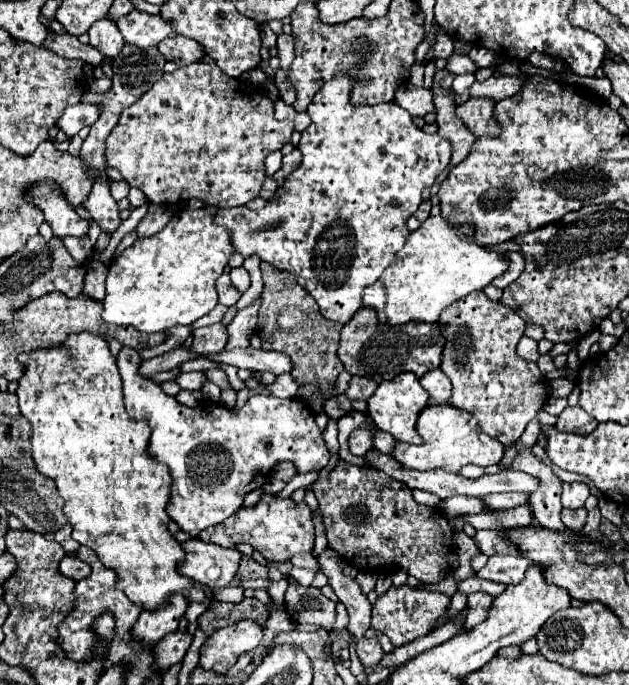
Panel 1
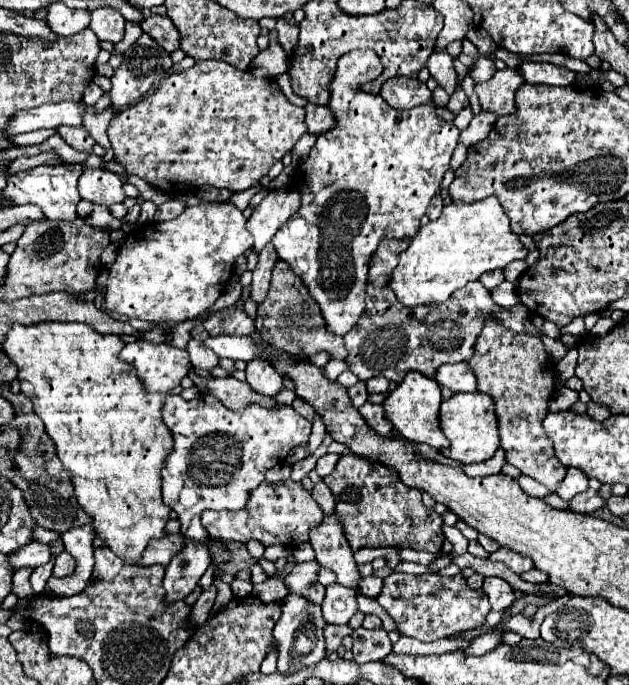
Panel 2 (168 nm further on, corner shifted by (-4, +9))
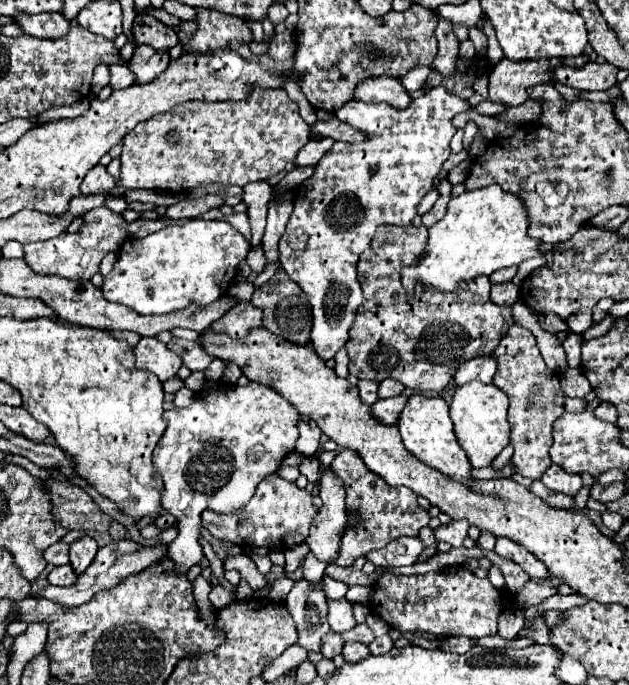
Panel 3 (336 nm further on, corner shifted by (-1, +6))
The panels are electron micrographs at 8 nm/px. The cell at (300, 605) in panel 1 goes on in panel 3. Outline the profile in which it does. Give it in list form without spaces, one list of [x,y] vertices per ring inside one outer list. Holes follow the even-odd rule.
[[[310,552],[310,554],[304,558],[304,564],[302,564],[304,578],[310,580],[310,582],[314,582],[314,584],[318,584],[318,582],[322,580],[322,576],[324,576],[324,568],[326,568],[326,566],[328,566],[326,562],[318,560],[318,558]]]

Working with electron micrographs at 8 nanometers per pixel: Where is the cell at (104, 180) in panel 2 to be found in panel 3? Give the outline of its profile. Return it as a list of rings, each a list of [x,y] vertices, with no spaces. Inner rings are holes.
[[[94,166],[88,174],[86,174],[86,178],[84,178],[84,182],[82,182],[82,192],[84,194],[94,194],[94,192],[108,192],[108,190],[112,190],[114,188],[114,184],[116,184],[116,180],[106,172],[106,168],[104,166]]]

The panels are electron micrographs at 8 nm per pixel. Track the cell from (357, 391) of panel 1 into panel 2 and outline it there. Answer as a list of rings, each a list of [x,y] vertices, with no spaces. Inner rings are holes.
[[[371,377],[367,383],[369,393],[387,393],[387,381],[385,377]]]

